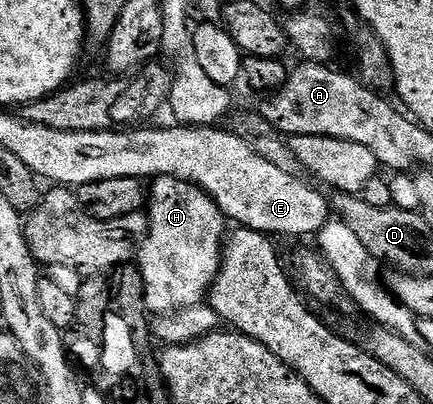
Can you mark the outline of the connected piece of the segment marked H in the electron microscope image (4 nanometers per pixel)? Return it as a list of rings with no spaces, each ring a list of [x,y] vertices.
[[[160,175],[150,184],[145,214],[149,220],[147,236],[139,244],[137,268],[143,275],[148,312],[167,317],[200,306],[223,268],[227,216],[197,184],[172,175]]]

